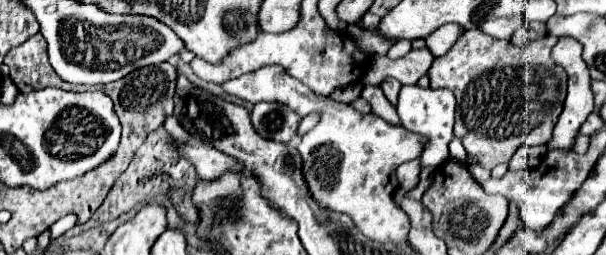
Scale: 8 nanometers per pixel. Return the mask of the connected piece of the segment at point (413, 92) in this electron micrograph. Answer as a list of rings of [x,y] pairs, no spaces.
[[[416,84],[412,86],[402,86],[400,98],[398,98],[398,116],[402,120],[402,126],[410,132],[428,136],[428,144],[420,156],[422,166],[440,166],[450,154],[448,154],[448,142],[452,140],[454,132],[454,94],[450,90],[432,90],[432,88],[420,88]]]

